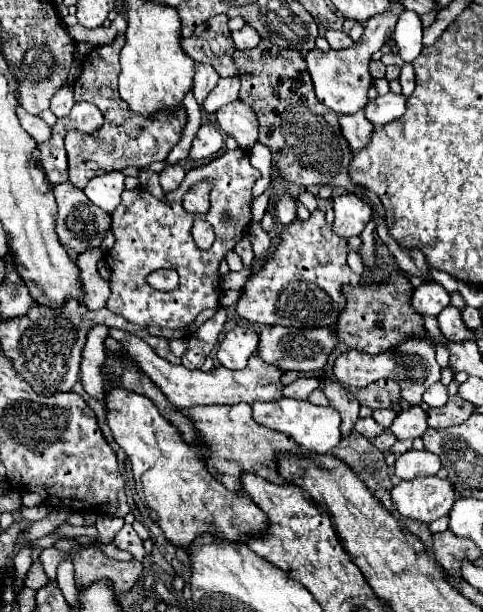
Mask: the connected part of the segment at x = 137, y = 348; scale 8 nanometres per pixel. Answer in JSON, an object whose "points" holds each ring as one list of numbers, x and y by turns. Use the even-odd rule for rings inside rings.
{"points":[[113,329,113,333,109,333,109,337,113,337,117,343,125,345,125,353,129,353,129,357,133,357,133,365,137,365,137,369,143,369,143,373,161,389,161,393,167,397,167,401,177,407,177,409,189,409,195,405,235,405,235,403,255,403,255,401,277,401,283,397,283,385,281,385,281,375,283,371,277,369,275,365,269,365,265,361,261,361,261,357,257,357,257,353,253,357,249,357,249,365,241,371,231,371,225,369,221,365,209,369,207,373,201,369,187,369,185,365,171,365,169,361,161,359,155,355,155,351,139,337,121,331,121,329]]}

